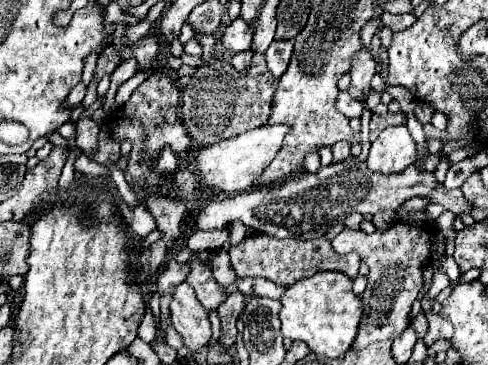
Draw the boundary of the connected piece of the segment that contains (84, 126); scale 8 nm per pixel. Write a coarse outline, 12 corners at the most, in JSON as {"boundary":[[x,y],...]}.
{"boundary":[[81,116],[75,144],[93,160],[99,126]]}

